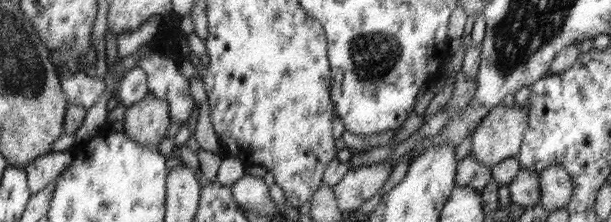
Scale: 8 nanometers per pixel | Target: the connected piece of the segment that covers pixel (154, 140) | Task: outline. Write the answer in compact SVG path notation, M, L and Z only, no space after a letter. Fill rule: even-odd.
M149 93L126 109L123 130L138 144L156 148L168 133L170 113L169 101Z

